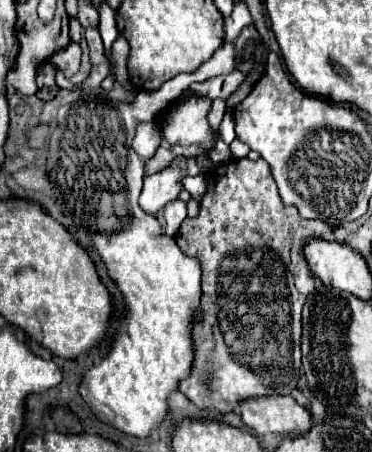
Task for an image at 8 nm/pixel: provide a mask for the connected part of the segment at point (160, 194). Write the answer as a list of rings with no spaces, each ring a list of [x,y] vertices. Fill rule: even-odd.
[[[175,157],[169,167],[161,169],[159,173],[145,177],[145,185],[143,185],[143,191],[141,191],[141,197],[139,197],[139,205],[147,213],[157,213],[167,203],[179,199],[179,193],[183,189],[181,179],[185,175],[189,175],[189,171],[195,171],[195,175],[201,173],[197,163],[193,163],[191,159]]]

